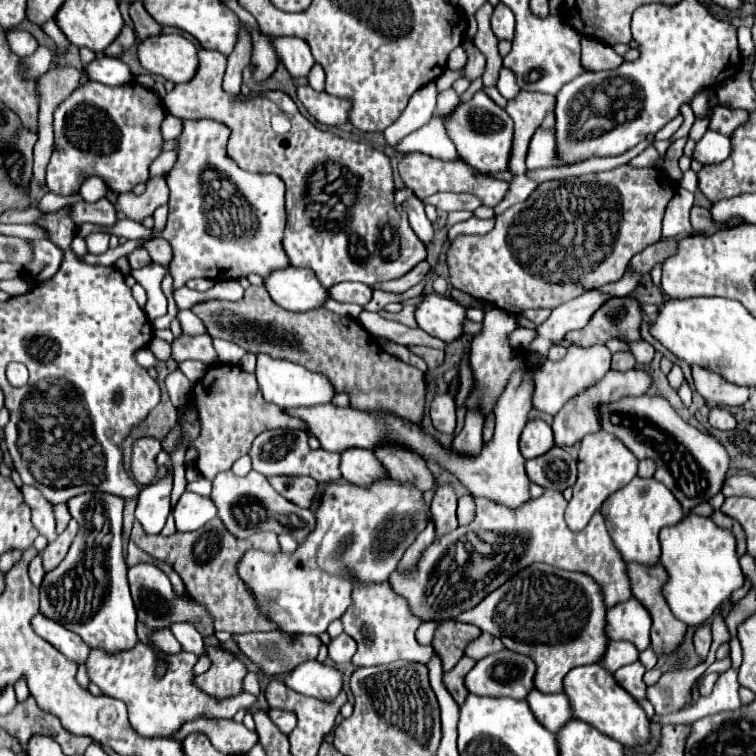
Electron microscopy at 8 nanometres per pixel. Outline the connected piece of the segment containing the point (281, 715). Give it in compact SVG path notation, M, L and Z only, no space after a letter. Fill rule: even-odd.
M271 709L271 711L269 711L269 717L273 719L273 723L275 723L285 735L289 735L289 733L297 727L297 717L295 717L295 713L281 711L281 709Z

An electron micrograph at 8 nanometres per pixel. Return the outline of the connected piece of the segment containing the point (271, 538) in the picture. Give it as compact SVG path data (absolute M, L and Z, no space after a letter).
M215 517L209 521L203 531L189 531L189 533L179 533L175 531L173 535L149 535L145 533L137 523L133 523L131 531L131 541L149 553L151 557L169 563L179 577L185 583L185 589L191 593L193 599L205 605L207 613L213 617L215 631L231 631L231 633L247 633L247 631L275 631L277 625L261 617L261 611L257 609L257 601L253 601L251 589L243 583L243 579L237 573L237 565L241 557L249 549L261 549L265 553L279 553L279 541L275 533L255 533L253 537L239 541L231 537L231 533L223 527L223 523Z

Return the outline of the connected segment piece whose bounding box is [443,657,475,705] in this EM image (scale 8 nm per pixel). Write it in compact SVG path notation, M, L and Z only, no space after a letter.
M463 657L449 673L443 675L443 683L447 687L447 691L451 693L451 697L455 699L457 705L463 705L465 703L465 697L469 695L469 691L465 689L465 675L469 673L469 669L475 665L475 661L471 657Z

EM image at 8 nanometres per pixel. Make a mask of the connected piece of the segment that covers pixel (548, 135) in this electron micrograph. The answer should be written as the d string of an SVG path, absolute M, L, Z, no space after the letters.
M537 129L529 143L529 153L527 153L527 169L537 169L537 167L553 167L557 165L555 159L555 137L553 129L543 131Z

